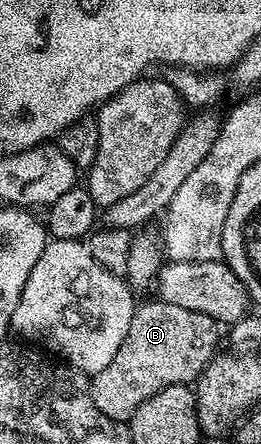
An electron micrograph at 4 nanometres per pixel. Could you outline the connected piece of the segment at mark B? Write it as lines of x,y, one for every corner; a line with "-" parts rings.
160,299
152,300
134,308
127,339
119,343
115,359
111,359
103,371
92,374
89,383
95,407
116,421
128,422
139,403
151,399
151,395
163,391
163,387
196,382
218,352
217,344
223,341
222,326
211,315
187,311
187,307

